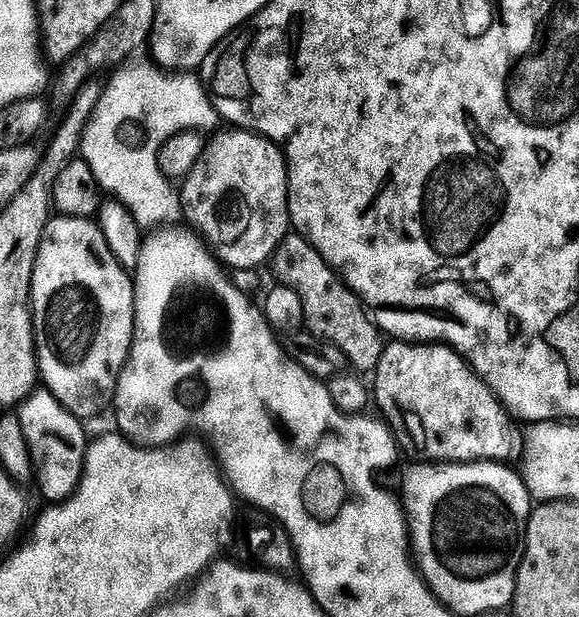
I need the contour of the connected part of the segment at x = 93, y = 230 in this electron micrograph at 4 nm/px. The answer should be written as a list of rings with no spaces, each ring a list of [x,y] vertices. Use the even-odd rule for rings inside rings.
[[[50,218],[42,233],[31,277],[34,341],[36,343],[39,379],[64,407],[82,421],[100,413],[113,402],[117,382],[133,348],[133,326],[135,325],[135,297],[130,272],[111,253],[101,228],[93,219]],[[77,286],[87,289],[101,303],[101,315],[97,319],[99,337],[93,346],[93,355],[77,367],[74,363],[57,360],[55,351],[49,351],[51,338],[51,296],[56,291]]]

